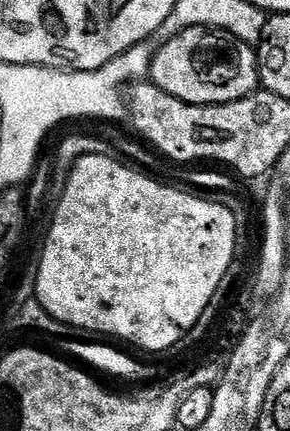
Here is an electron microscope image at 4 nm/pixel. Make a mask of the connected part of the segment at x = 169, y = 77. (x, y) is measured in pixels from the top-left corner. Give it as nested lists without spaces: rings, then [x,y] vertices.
[[[197,27],[182,31],[159,46],[152,56],[151,84],[191,105],[221,105],[257,92],[260,85],[258,53],[234,35]]]

